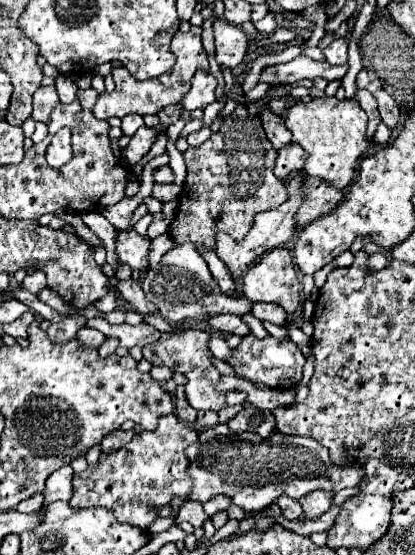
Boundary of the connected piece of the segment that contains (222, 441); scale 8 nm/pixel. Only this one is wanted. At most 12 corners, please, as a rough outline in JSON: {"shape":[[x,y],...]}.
{"shape":[[233,433],[187,447],[193,491],[247,513],[365,475],[315,439]]}

